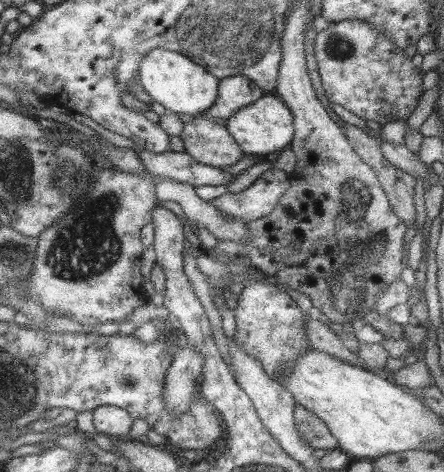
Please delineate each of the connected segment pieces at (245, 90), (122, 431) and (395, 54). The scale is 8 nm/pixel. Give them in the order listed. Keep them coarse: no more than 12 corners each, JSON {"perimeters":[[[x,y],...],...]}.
{"perimeters":[[[243,75],[219,79],[204,117],[227,119],[265,94]],[[125,410],[90,411],[97,433],[127,437],[133,419]],[[341,20],[313,50],[327,101],[407,120],[421,67],[383,30]]]}

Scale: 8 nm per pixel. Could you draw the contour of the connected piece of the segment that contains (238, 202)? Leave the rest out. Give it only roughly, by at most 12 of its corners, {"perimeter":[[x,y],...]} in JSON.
{"perimeter":[[270,168],[243,191],[209,202],[248,223],[267,216],[287,191],[287,172]]}

